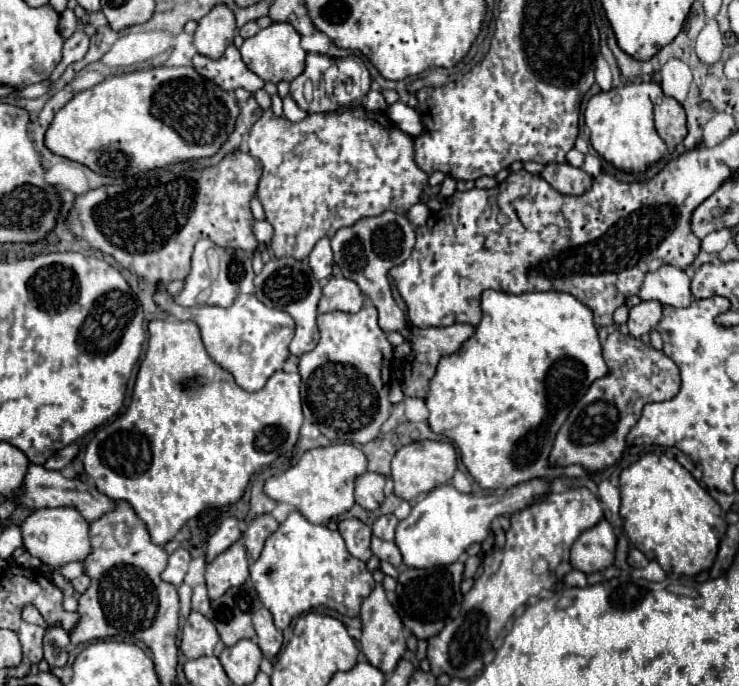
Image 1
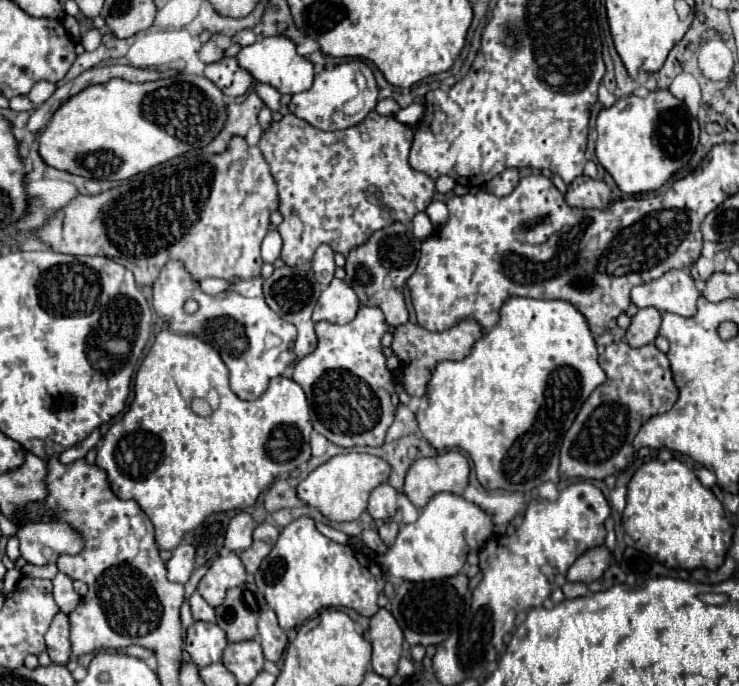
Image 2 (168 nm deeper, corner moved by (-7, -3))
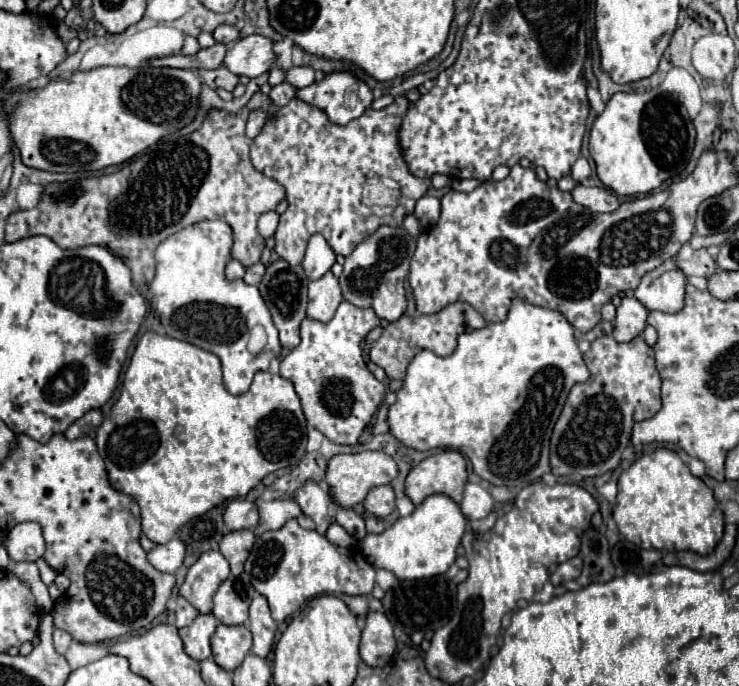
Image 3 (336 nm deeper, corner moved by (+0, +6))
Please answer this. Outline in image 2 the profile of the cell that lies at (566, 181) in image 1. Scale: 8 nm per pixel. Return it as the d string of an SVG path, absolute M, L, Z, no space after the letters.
M579 176L567 186L565 200L575 208L607 208L611 202L609 186L603 180Z

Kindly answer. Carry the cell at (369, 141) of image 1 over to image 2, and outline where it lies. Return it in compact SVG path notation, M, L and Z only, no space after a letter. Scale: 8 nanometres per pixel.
M375 110L367 118L351 128L323 132L303 122L295 114L283 116L279 122L263 132L259 150L271 166L273 180L279 190L279 212L283 222L277 226L283 238L281 260L287 266L311 270L311 260L321 244L329 244L335 252L347 256L347 250L363 244L375 230L389 226L391 222L411 222L415 214L423 212L433 198L435 180L409 166L409 148L413 130L395 120L395 116L381 116Z

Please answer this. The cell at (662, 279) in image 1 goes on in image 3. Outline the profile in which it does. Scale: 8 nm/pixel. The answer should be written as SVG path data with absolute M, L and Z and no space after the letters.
M666 259L654 271L648 271L642 277L634 295L648 311L656 309L664 313L676 313L684 307L684 287L684 273L670 259Z

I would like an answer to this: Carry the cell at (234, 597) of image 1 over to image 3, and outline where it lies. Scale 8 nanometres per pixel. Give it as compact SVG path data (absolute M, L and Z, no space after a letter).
M228 577L214 595L212 615L224 625L244 625L248 621L250 593L238 577Z

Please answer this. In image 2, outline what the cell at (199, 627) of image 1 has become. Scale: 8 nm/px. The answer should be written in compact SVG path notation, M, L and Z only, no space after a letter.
M197 620L193 626L187 628L185 650L199 668L219 662L225 646L227 646L225 632L217 624Z

